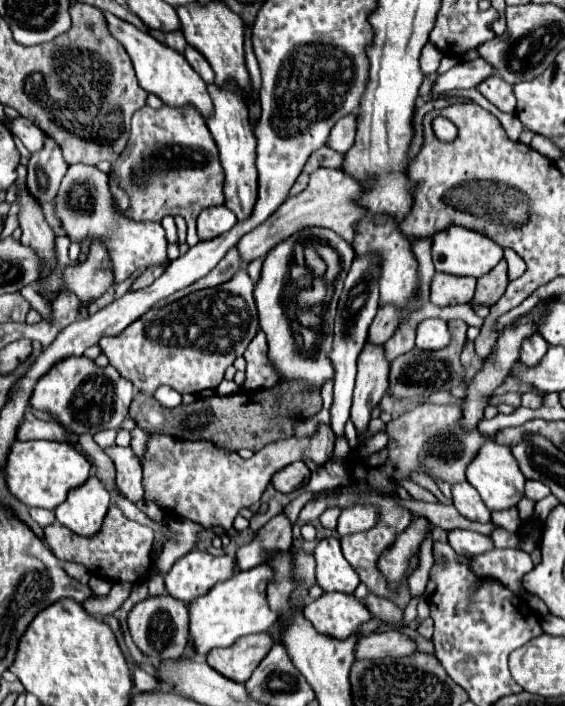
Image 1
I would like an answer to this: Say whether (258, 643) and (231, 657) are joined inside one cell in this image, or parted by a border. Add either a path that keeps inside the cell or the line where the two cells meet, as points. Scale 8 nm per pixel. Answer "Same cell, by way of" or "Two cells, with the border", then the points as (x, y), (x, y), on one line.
Same cell, by way of (243, 645)

